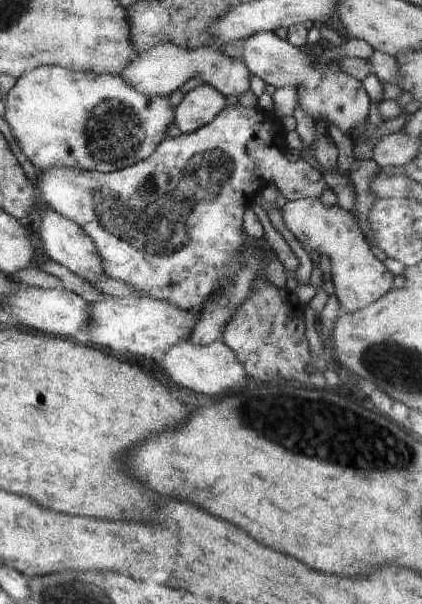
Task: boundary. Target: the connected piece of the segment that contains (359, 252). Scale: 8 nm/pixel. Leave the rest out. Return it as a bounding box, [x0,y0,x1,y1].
[280,199,394,313]

